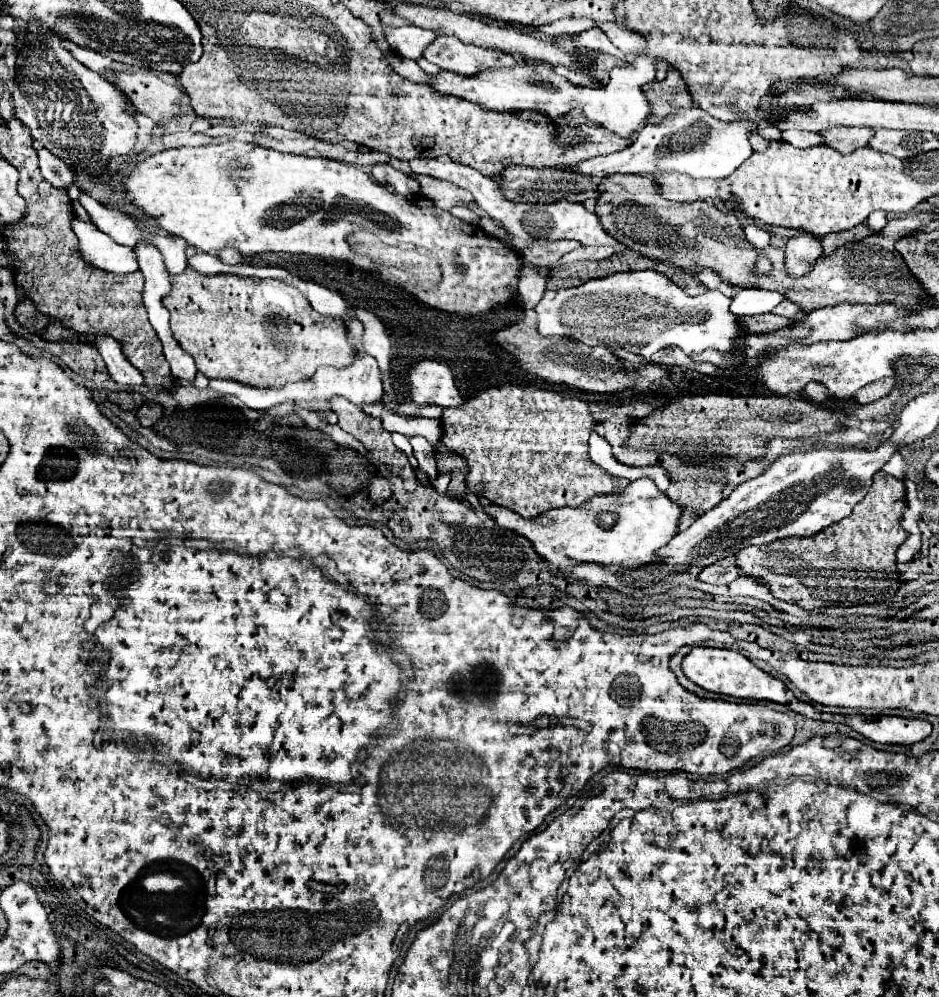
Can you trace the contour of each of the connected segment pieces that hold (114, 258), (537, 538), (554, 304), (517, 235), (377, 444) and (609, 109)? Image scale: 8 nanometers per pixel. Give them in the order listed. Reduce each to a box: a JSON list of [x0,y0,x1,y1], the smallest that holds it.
[[70,218,138,274],[465,478,682,570],[534,270,748,360],[410,156,619,254],[332,398,418,492],[548,56,656,138]]

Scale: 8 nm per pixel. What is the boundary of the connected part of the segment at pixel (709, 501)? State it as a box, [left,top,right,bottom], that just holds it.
[668,480,722,514]

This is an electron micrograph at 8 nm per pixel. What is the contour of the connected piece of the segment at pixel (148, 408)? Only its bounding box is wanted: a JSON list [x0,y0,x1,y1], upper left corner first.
[136,404,162,426]

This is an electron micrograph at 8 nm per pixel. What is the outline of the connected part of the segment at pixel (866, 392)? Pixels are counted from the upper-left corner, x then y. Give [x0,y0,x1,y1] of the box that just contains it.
[856,378,896,404]

